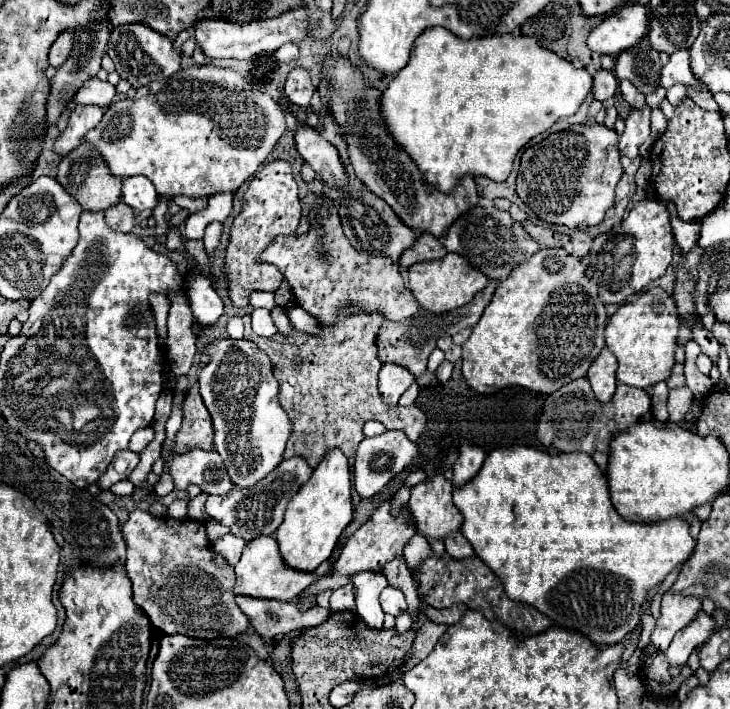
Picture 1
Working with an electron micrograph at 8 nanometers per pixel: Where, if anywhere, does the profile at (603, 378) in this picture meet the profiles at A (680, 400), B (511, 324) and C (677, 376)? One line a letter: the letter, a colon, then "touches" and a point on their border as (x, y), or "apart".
A: apart
B: touches (594, 360)
C: apart

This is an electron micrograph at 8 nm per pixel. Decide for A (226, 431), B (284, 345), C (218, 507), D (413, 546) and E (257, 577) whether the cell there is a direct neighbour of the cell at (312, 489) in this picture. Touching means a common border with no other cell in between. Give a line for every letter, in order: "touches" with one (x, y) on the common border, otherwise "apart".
A: apart
B: touches (332, 449)
C: touches (290, 499)
D: apart
E: touches (289, 566)

